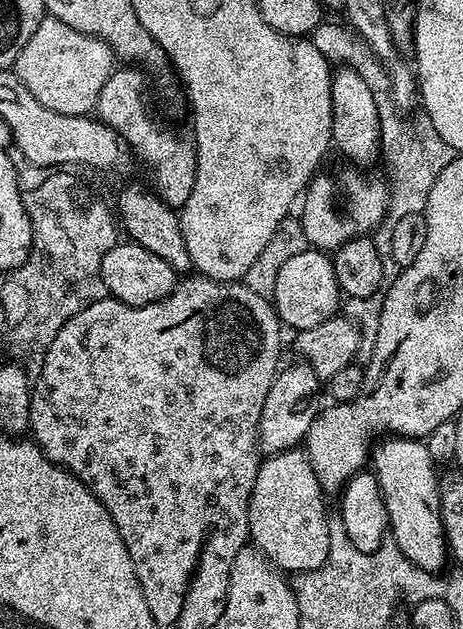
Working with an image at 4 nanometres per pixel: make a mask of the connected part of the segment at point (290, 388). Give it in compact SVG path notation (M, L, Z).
M298 361L292 367L284 366L282 370L276 374L273 385L269 389L269 393L265 397L265 405L261 405L261 421L259 422L259 449L264 456L276 455L282 451L292 451L300 446L299 443L303 438L312 434L317 407L311 404L311 398L315 395L315 390L320 390L321 380L315 376L315 370L311 368L311 364L306 361Z

